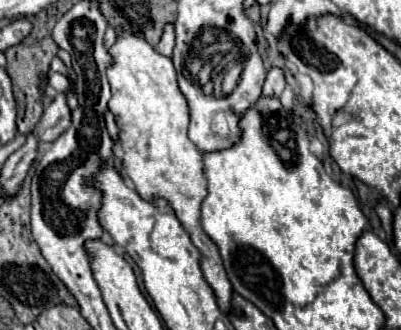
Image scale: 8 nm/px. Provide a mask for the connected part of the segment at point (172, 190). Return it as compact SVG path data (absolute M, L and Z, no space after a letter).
M125 29L117 31L117 41L109 47L109 55L111 65L107 67L107 79L111 85L111 99L107 107L115 115L119 127L117 143L123 149L123 173L133 181L135 191L143 199L155 199L161 195L173 203L177 219L181 219L181 225L201 253L201 271L213 287L221 311L229 313L233 289L215 243L201 227L199 209L207 187L201 171L201 151L187 137L189 107L185 107L185 97L177 91L175 67L169 57L157 53L143 37Z

